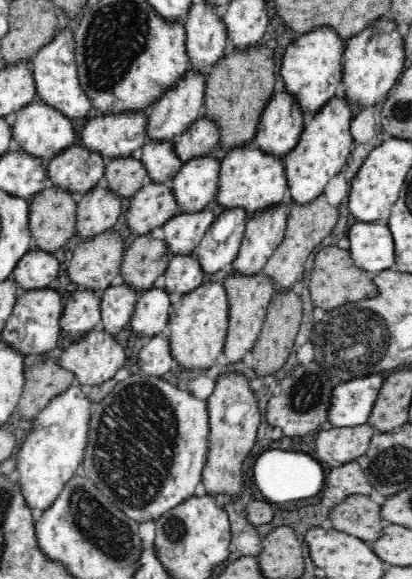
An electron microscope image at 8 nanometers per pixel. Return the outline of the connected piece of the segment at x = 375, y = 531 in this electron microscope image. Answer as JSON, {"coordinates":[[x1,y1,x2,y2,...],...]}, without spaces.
{"coordinates":[[349,495,330,512,328,521,333,521,333,527,337,531,372,543,382,536,386,526,381,515,381,506,368,495]]}

